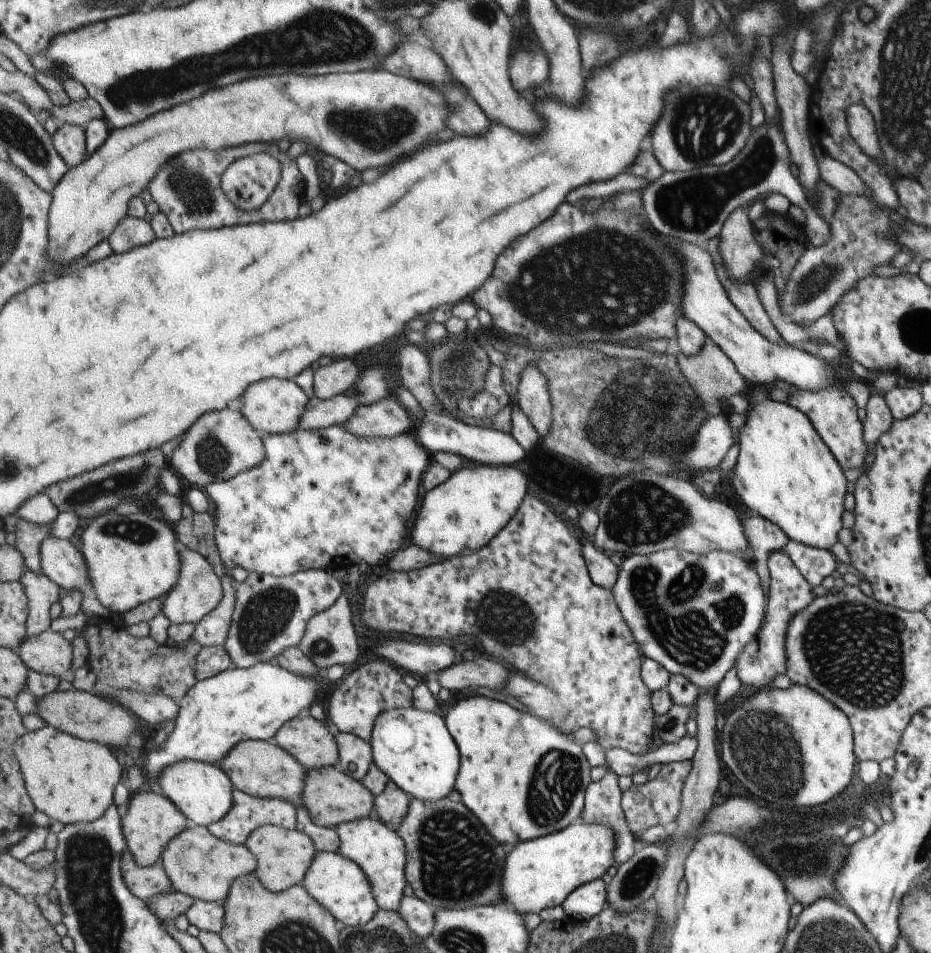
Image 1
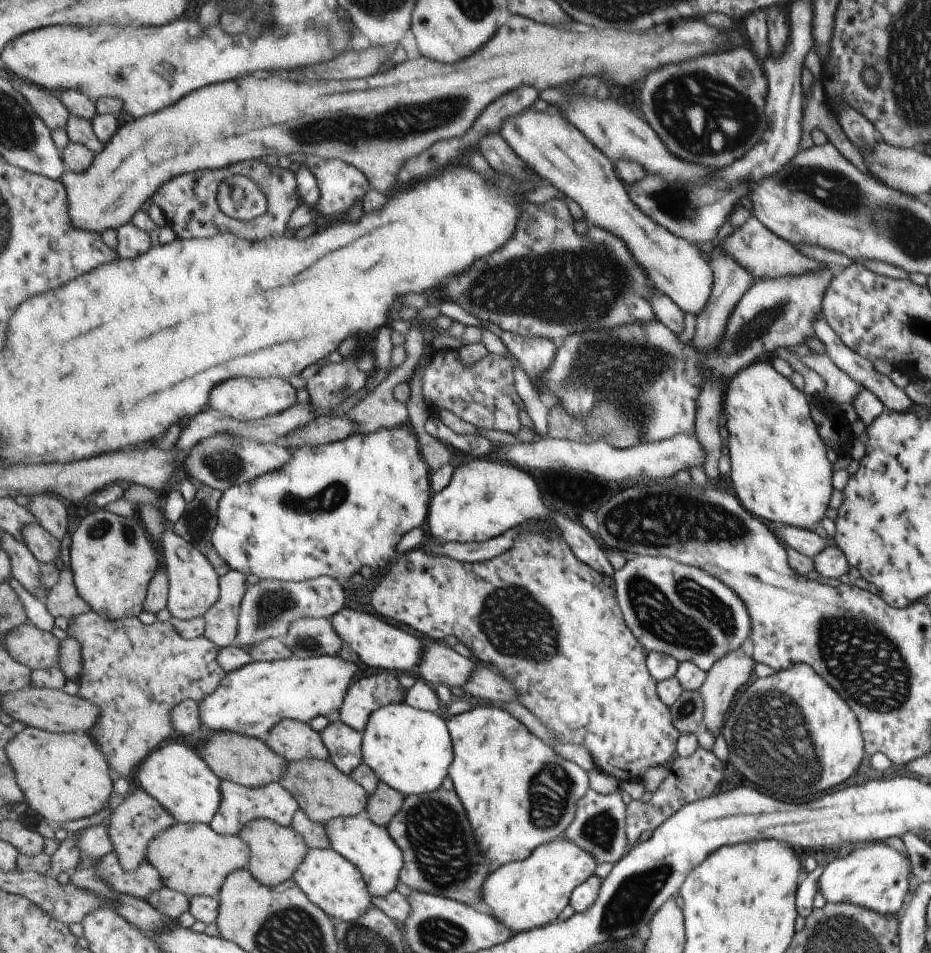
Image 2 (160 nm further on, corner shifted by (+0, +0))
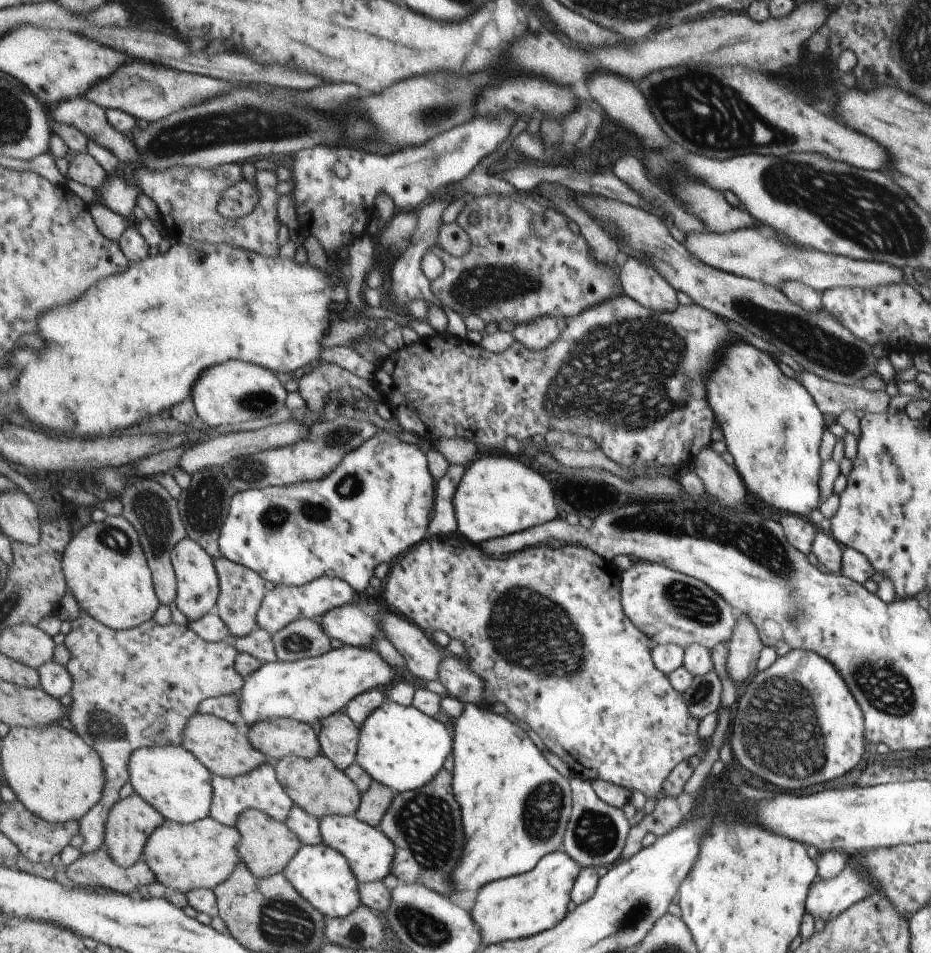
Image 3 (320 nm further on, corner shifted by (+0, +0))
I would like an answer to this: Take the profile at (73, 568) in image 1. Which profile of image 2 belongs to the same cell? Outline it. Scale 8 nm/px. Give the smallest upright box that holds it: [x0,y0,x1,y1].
[24,523,60,563]

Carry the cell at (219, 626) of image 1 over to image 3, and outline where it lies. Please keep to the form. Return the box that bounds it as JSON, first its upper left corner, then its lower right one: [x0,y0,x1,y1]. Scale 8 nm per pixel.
[214,556,268,641]

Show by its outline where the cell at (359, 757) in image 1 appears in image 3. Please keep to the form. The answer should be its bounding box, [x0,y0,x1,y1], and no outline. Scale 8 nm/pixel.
[320,710,360,771]

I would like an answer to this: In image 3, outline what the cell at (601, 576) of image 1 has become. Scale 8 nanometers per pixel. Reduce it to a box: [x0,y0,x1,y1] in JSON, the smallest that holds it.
[453,456,559,544]

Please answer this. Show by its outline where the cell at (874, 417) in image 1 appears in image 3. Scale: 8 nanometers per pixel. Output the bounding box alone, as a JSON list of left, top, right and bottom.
[795,371,890,417]

